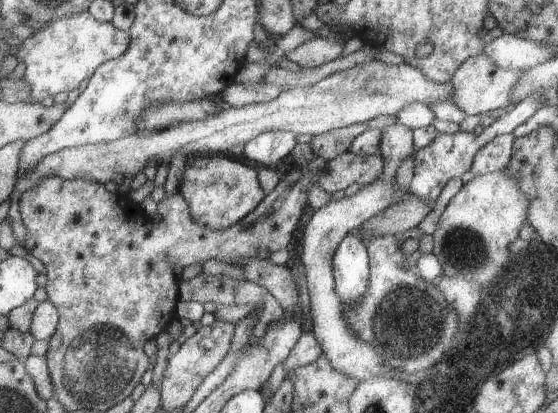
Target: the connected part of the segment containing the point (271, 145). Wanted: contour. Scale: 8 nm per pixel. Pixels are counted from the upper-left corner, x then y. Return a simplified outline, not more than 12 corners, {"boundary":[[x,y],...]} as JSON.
{"boundary":[[267,131],[243,156],[272,169],[294,150],[292,131]]}

